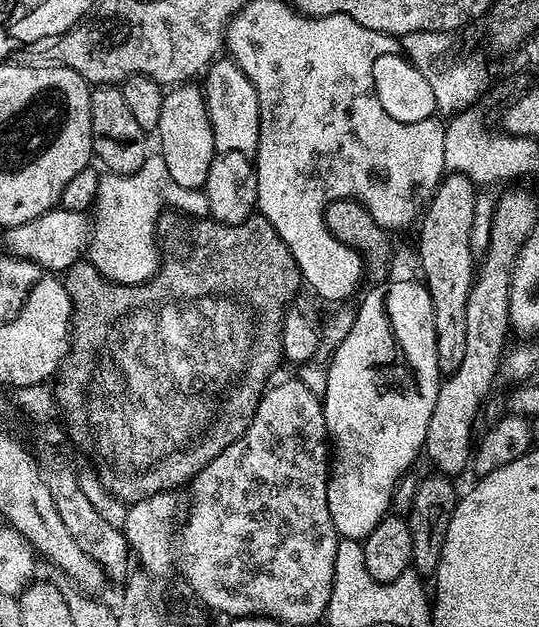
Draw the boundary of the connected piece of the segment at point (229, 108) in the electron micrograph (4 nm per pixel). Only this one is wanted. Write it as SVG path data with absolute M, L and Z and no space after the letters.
M232 59L214 60L213 64L203 74L203 96L209 122L213 128L213 147L217 153L239 151L245 157L253 159L257 156L259 143L259 127L261 112L259 99L255 95L255 87L247 75Z

